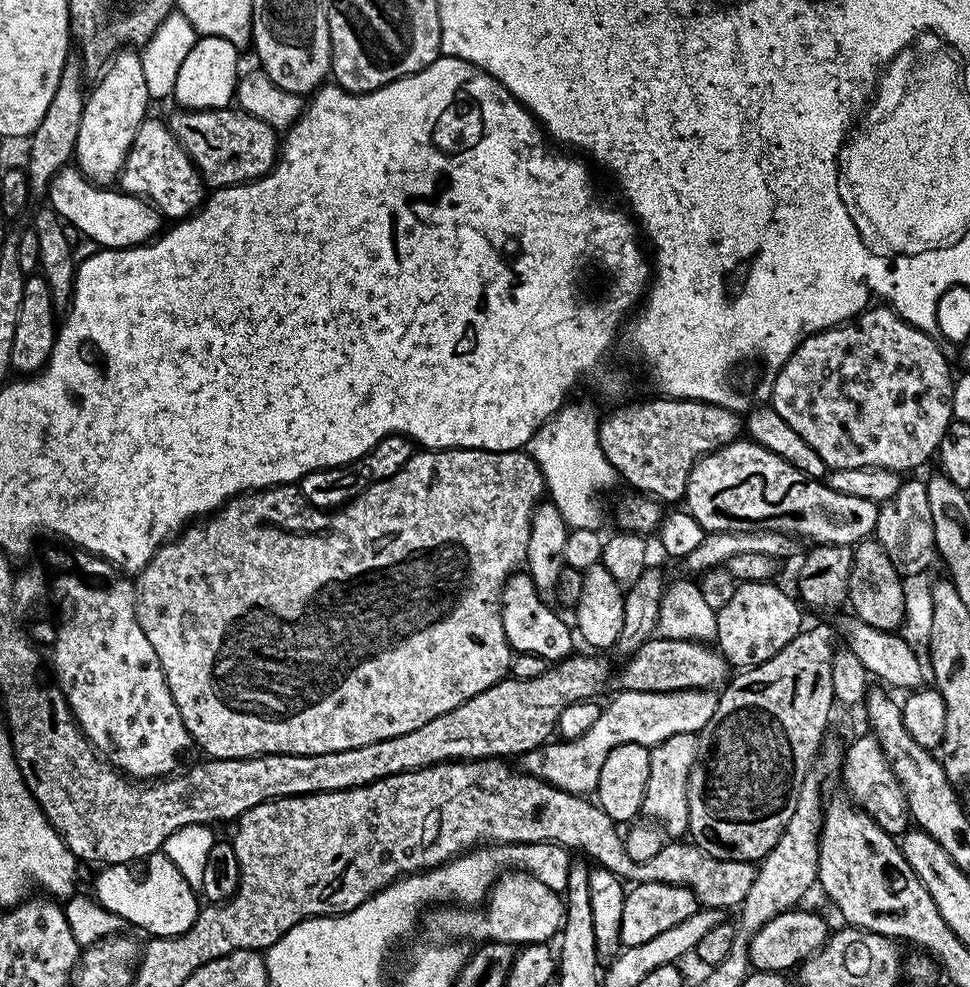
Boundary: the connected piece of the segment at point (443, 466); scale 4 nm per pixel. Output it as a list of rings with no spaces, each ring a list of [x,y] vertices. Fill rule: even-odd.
[[[481,448],[416,450],[406,462],[406,466],[398,470],[398,474],[382,482],[374,482],[343,508],[321,510],[301,494],[296,484],[277,484],[275,488],[265,488],[251,494],[232,497],[228,503],[211,513],[210,518],[205,519],[203,523],[193,523],[168,543],[161,544],[150,558],[148,565],[138,574],[138,615],[146,638],[150,638],[150,646],[154,646],[154,654],[158,654],[162,674],[166,674],[166,686],[170,686],[174,706],[178,706],[186,722],[186,730],[190,730],[193,745],[197,749],[201,748],[205,752],[203,755],[213,760],[245,760],[251,756],[266,754],[330,754],[334,750],[354,750],[354,746],[370,746],[370,742],[382,742],[386,738],[398,738],[398,734],[410,734],[410,730],[418,730],[418,726],[426,726],[426,722],[462,706],[462,702],[474,698],[474,694],[482,694],[482,690],[505,679],[509,675],[514,653],[508,645],[500,613],[500,607],[504,605],[504,588],[507,587],[510,577],[516,570],[512,568],[518,567],[519,564],[521,567],[527,561],[530,522],[536,505],[541,503],[545,492],[542,470],[534,462],[534,458],[524,450],[514,452],[491,452]]]

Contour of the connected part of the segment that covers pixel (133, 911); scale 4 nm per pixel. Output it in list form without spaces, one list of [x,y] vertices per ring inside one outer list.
[[[163,851],[148,857],[146,867],[148,869],[145,870],[144,877],[133,888],[132,883],[136,878],[129,865],[112,864],[103,867],[92,890],[95,900],[103,905],[106,911],[112,911],[129,925],[145,928],[149,937],[186,934],[186,930],[194,926],[202,907],[197,889],[192,888],[186,878],[182,878],[178,866],[174,866],[174,862],[170,862],[170,858],[164,855]]]

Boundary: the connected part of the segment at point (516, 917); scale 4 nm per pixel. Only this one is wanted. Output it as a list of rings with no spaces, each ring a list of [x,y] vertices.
[[[524,870],[505,871],[493,883],[484,906],[484,913],[472,924],[477,941],[512,943],[517,946],[551,941],[551,936],[553,939],[561,931],[566,911],[565,901],[557,889],[538,882],[538,878],[528,875]]]

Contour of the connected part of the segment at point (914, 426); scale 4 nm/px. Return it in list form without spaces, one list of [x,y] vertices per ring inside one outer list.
[[[869,306],[860,313],[853,316],[850,322],[837,324],[834,328],[828,328],[825,332],[815,332],[810,338],[806,338],[790,354],[790,358],[782,365],[780,371],[775,373],[772,380],[772,394],[770,406],[786,422],[790,422],[793,430],[798,430],[810,446],[814,446],[814,451],[822,457],[822,462],[826,462],[829,470],[838,468],[870,468],[881,463],[883,456],[932,456],[937,455],[942,434],[946,434],[948,425],[952,423],[952,385],[954,383],[954,371],[948,365],[948,360],[944,357],[942,349],[936,345],[937,337],[929,334],[925,329],[916,328],[909,320],[903,320],[898,313],[893,312],[887,306]]]

